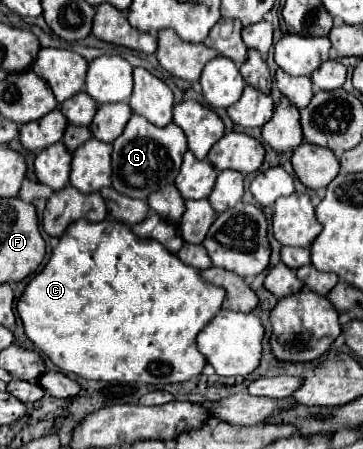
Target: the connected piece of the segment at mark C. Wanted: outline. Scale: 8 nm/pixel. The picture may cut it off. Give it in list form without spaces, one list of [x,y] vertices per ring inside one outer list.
[[[105,219],[99,223],[77,221],[63,231],[47,265],[27,285],[17,311],[27,337],[63,373],[97,381],[165,385],[189,381],[203,371],[207,359],[197,349],[195,337],[217,315],[223,301],[223,287],[201,279],[195,267],[181,263],[181,259],[161,243],[141,239],[133,235],[127,225]]]

